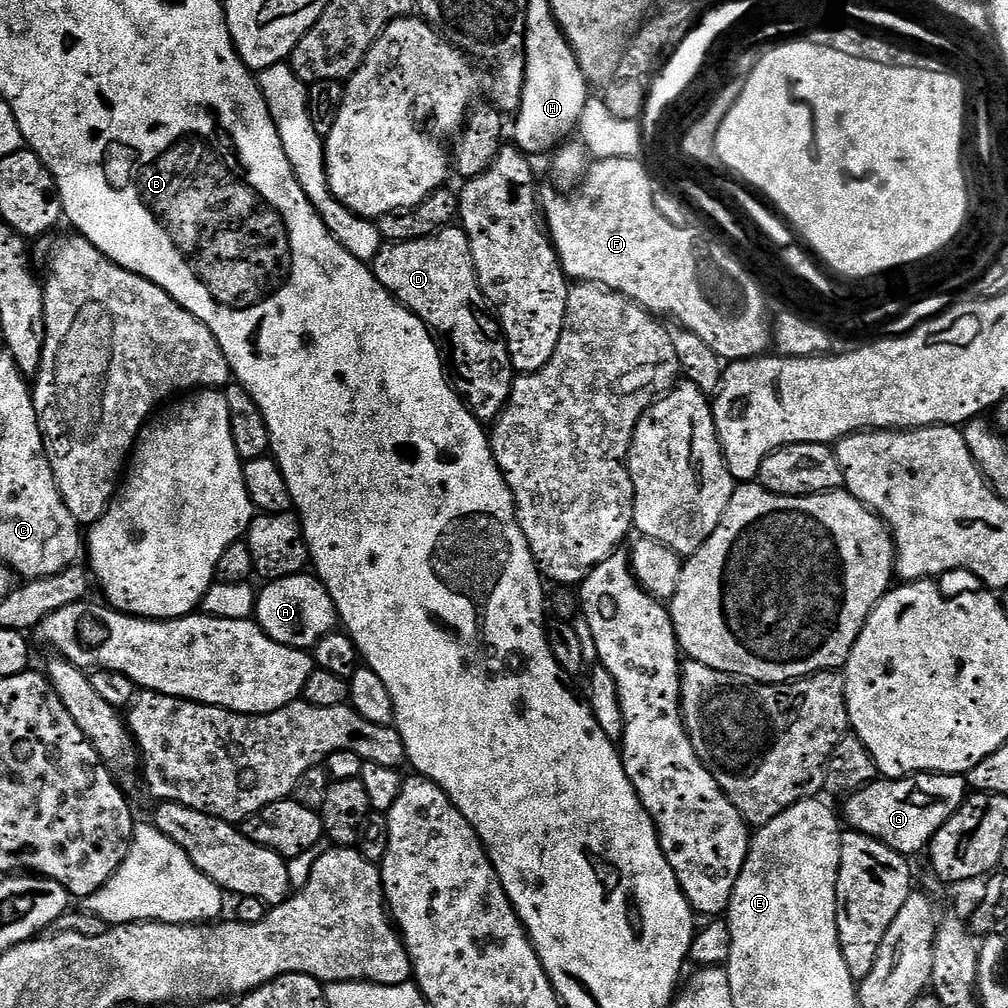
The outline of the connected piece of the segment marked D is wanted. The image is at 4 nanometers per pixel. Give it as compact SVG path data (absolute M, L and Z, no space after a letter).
M463 227L444 228L435 236L414 242L381 243L370 267L376 281L391 296L409 308L437 337L448 339L452 356L456 359L454 387L460 399L477 420L495 421L508 404L514 369L503 331L484 309L486 297L480 290L472 244Z

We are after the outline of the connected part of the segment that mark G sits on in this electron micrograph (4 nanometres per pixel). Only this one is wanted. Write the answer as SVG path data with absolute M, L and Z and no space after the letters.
M926 772L915 776L903 776L900 780L887 778L877 779L874 784L867 784L861 792L854 792L843 801L842 816L850 823L851 831L866 832L870 838L881 840L894 851L909 858L915 857L915 852L923 853L932 840L932 833L939 830L940 825L948 821L958 808L964 805L966 799L966 780L963 775L946 772Z

